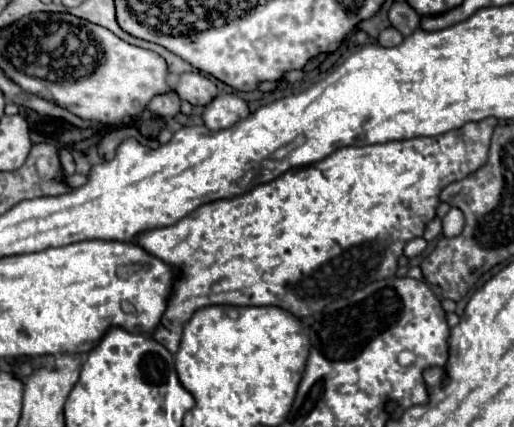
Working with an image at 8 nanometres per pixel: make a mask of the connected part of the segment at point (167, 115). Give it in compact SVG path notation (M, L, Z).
M173 91L173 93L167 93L167 95L157 95L157 97L153 97L151 103L147 105L147 111L149 111L151 115L157 115L157 117L169 121L169 119L173 119L173 117L179 113L179 103L181 103L181 99L179 99L177 93Z

